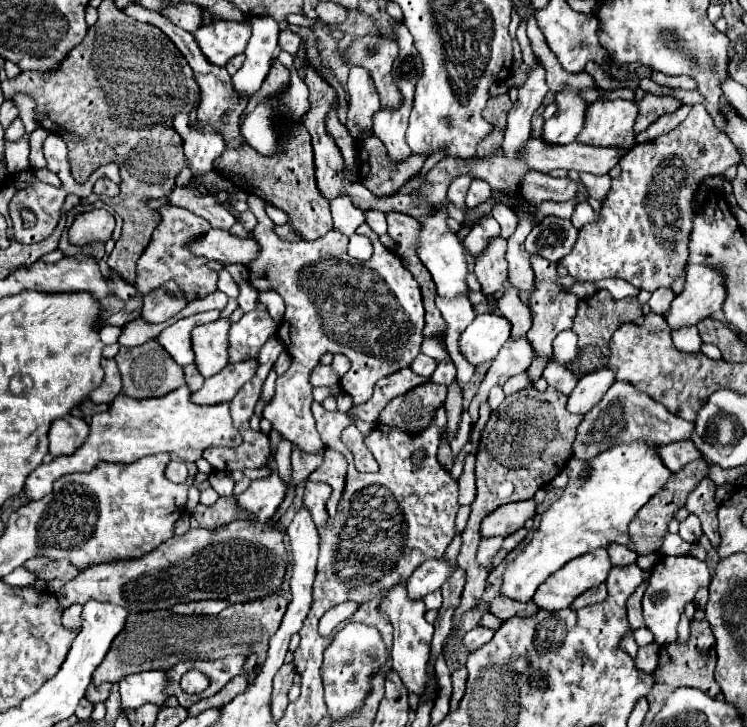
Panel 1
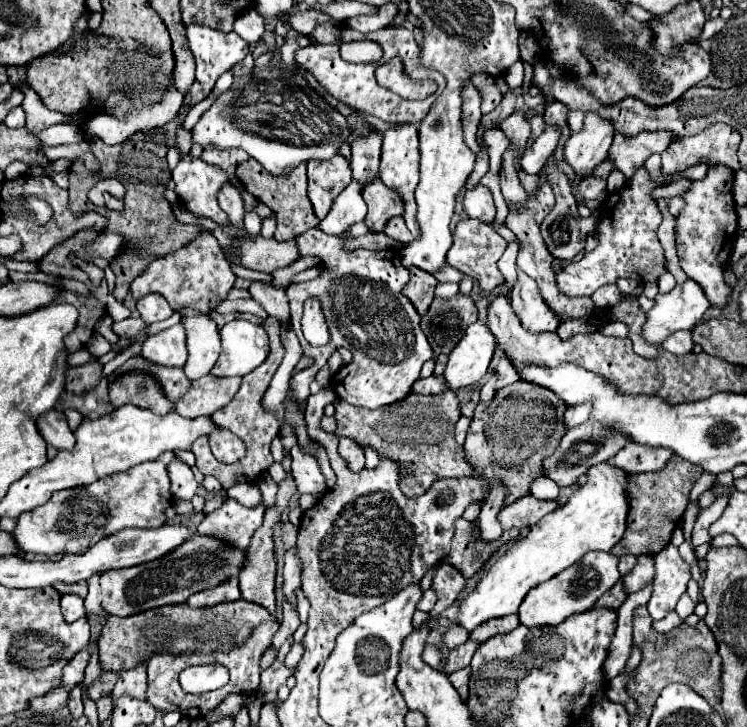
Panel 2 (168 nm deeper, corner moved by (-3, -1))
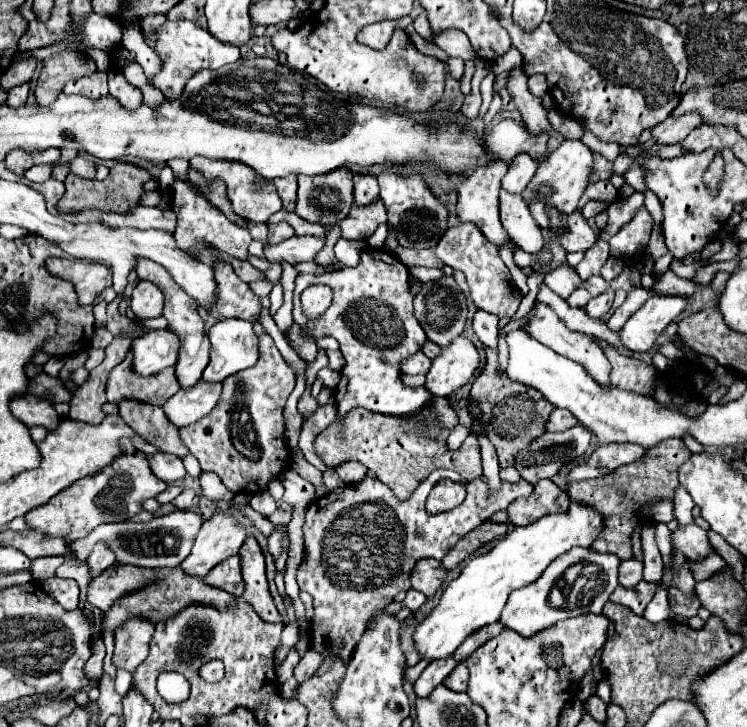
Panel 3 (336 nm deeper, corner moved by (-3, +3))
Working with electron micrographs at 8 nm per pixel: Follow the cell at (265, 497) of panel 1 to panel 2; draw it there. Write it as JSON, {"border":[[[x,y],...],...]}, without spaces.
{"border":[[[227,498],[217,510],[205,516],[205,520],[197,526],[197,532],[201,536],[213,536],[229,546],[245,550],[253,532],[261,526],[263,514],[263,504],[257,508],[245,508]]]}

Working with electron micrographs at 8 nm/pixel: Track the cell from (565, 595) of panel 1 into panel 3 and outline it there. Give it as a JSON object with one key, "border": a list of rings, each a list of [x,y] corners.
{"border":[[[571,548],[565,556],[557,558],[539,580],[513,592],[501,614],[505,628],[519,632],[521,636],[533,636],[539,630],[553,626],[559,620],[575,618],[587,612],[601,614],[609,594],[615,590],[619,558],[613,554],[601,554],[593,548]]]}

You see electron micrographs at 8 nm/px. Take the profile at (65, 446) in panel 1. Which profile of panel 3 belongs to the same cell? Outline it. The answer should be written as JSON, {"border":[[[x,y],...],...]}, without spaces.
{"border":[[[25,394],[25,396],[19,396],[17,400],[13,400],[11,412],[29,428],[43,426],[47,432],[53,432],[53,428],[57,428],[57,424],[59,424],[59,416],[57,416],[53,404],[35,394]]]}

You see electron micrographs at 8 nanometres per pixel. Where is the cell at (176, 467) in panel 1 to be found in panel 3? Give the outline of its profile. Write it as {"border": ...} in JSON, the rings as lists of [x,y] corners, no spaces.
{"border":[[[155,454],[155,456],[149,456],[149,464],[151,464],[151,470],[155,476],[159,476],[161,480],[165,480],[167,484],[169,482],[177,482],[177,480],[183,480],[187,476],[187,470],[181,462],[179,456],[173,456],[173,454]]]}

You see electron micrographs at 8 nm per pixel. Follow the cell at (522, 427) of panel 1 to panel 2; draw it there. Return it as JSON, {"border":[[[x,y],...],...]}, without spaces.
{"border":[[[523,380],[499,388],[491,402],[479,402],[475,406],[463,444],[465,456],[487,482],[491,482],[493,476],[505,480],[505,486],[509,488],[507,504],[513,504],[517,498],[529,494],[529,484],[535,478],[543,476],[541,460],[553,454],[561,436],[567,432],[561,424],[563,414],[565,404],[561,404],[561,400],[547,388]]]}

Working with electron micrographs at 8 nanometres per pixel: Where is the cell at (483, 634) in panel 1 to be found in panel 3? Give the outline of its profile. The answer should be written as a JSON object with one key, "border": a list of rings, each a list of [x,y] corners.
{"border":[[[447,656],[445,660],[433,660],[433,662],[421,672],[421,676],[417,678],[417,682],[415,682],[415,694],[417,694],[417,696],[429,696],[429,692],[431,692],[435,686],[439,686],[439,684],[445,680],[445,676],[447,676],[449,672],[453,672],[455,666],[457,666],[457,660],[455,660],[453,656]]]}

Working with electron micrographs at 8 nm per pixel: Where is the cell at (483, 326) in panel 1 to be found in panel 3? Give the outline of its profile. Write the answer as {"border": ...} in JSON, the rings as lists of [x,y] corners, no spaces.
{"border":[[[459,336],[433,360],[425,388],[435,396],[449,396],[453,390],[465,386],[479,368],[481,356],[477,346],[469,338]]]}

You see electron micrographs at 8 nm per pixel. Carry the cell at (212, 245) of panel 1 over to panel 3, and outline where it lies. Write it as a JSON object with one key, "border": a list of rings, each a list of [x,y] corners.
{"border":[[[293,236],[279,244],[267,244],[265,246],[265,258],[269,262],[307,262],[313,260],[315,254],[325,246],[325,238],[315,236]]]}

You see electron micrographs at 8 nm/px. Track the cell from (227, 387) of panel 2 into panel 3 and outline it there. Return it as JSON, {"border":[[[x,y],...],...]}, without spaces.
{"border":[[[199,380],[193,388],[185,388],[185,390],[181,388],[167,404],[163,404],[163,410],[177,428],[183,428],[209,414],[217,406],[217,400],[221,398],[221,390],[223,390],[221,382],[213,384]]]}

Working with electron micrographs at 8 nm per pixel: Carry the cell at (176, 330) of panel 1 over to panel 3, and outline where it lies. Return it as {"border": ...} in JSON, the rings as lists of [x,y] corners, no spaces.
{"border":[[[169,328],[151,330],[133,342],[133,368],[143,376],[151,376],[167,366],[175,366],[181,340]]]}

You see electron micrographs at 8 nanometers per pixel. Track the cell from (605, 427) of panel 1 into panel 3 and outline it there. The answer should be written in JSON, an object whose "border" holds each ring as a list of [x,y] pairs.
{"border":[[[581,424],[569,428],[567,432],[559,432],[559,434],[551,434],[549,432],[549,434],[539,436],[537,440],[533,440],[527,450],[523,450],[523,452],[519,452],[515,456],[515,468],[519,470],[519,474],[527,482],[537,484],[543,478],[553,478],[565,464],[579,462],[585,456],[589,444],[591,444],[591,432],[585,426],[581,426]]]}

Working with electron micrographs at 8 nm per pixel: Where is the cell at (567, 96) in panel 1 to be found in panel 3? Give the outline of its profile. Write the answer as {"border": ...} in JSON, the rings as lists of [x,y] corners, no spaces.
{"border":[[[519,154],[513,158],[507,176],[503,178],[501,186],[509,192],[523,192],[529,184],[529,180],[535,176],[537,172],[537,162],[529,156],[529,154]]]}

